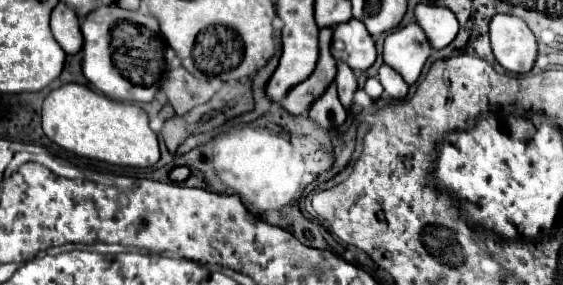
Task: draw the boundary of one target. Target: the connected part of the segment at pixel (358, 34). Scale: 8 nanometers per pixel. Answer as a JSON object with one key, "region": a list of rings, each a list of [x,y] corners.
{"region":[[[350,20],[346,24],[338,24],[334,28],[334,36],[332,40],[340,40],[344,42],[344,50],[338,52],[334,50],[334,58],[338,62],[344,62],[348,64],[354,72],[364,72],[368,70],[374,60],[376,60],[376,46],[374,46],[374,40],[372,36],[366,32],[364,24],[358,22],[358,20]]]}

